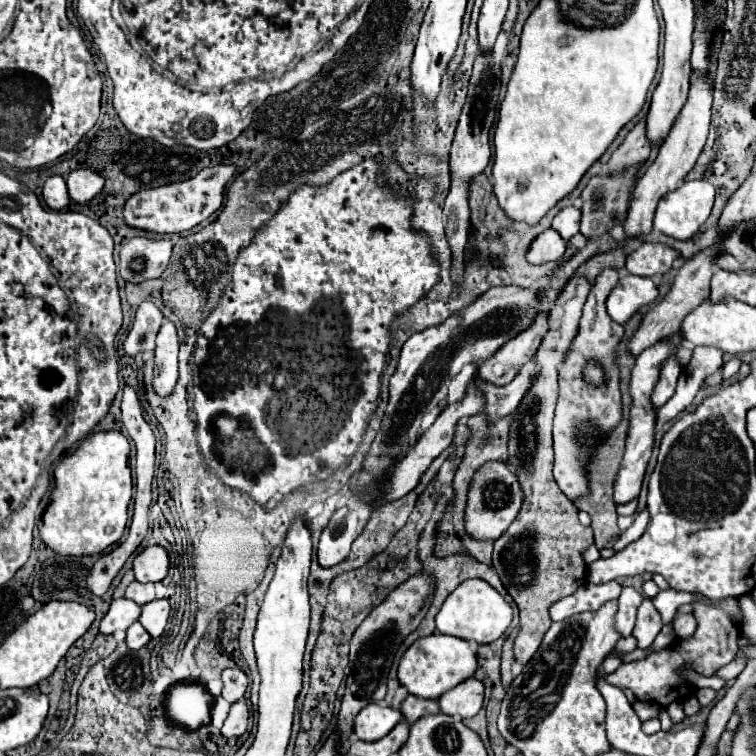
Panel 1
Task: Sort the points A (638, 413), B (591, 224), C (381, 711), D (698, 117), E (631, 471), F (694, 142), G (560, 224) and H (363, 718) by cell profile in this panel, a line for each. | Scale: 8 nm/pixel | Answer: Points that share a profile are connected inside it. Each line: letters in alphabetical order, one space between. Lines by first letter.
A E
B
C H
D F
G

